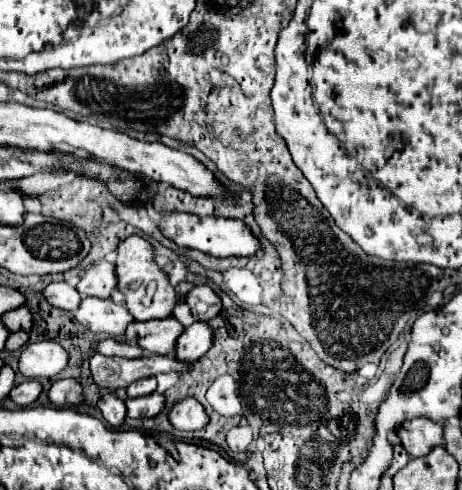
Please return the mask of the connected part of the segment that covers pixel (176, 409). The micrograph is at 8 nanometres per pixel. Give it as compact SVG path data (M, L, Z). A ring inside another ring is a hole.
M185 398L171 408L169 422L177 430L201 430L209 424L209 416L195 398Z

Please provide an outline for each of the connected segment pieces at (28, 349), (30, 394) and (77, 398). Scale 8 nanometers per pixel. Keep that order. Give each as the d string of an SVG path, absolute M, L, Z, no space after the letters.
M35 342L27 344L19 354L19 372L27 378L51 378L51 376L31 376L31 374L53 374L57 376L67 366L67 352L57 342Z
M25 380L23 384L13 386L13 390L9 392L9 398L17 404L17 406L29 406L37 400L37 396L41 394L41 384L37 380Z
M55 380L47 392L51 404L71 408L83 404L83 386L77 380Z

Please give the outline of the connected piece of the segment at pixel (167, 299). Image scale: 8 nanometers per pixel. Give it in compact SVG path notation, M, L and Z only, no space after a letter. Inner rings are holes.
M129 236L117 246L117 260L115 260L115 274L117 274L117 290L125 296L125 306L135 320L153 320L153 318L165 318L173 312L177 306L175 288L169 284L167 274L155 264L153 260L153 246L149 240L141 236ZM149 284L155 284L155 292L151 300L145 300Z

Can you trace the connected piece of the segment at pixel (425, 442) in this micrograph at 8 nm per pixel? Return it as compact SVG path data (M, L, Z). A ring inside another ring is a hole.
M407 420L397 428L397 434L405 450L415 458L427 456L435 446L443 446L443 426L433 420Z

